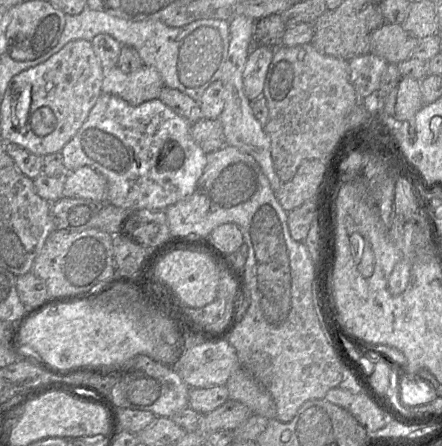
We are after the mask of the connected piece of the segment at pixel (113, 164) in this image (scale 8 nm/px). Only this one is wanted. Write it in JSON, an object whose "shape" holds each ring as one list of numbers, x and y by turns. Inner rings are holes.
{"shape":[[102,93,78,132,61,153,66,172,89,166,107,181,107,201,129,212,139,209,165,210,190,196,206,166,206,153,190,133,191,123,178,115,159,98,133,106,124,99]]}

